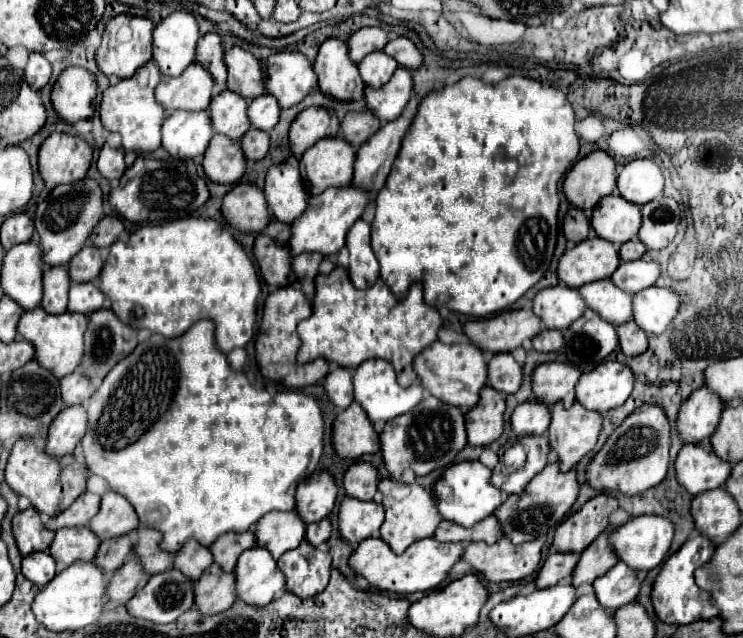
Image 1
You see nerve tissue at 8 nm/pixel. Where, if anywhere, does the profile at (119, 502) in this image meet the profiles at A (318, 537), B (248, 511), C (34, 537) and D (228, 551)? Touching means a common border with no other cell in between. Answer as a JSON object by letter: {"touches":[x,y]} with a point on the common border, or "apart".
{"A":"apart","B":{"touches":[129,504]},"C":"apart","D":"apart"}

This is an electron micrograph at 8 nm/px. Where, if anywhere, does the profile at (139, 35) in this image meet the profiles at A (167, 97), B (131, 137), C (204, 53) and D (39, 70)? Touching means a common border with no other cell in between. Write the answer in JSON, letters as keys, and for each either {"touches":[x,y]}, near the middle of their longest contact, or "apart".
{"A":"apart","B":{"touches":[134,72]},"C":"apart","D":"apart"}

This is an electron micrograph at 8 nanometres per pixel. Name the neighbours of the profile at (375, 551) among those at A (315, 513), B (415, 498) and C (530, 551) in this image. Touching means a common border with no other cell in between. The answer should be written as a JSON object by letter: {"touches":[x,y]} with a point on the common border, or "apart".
{"A":"apart","B":{"touches":[406,548]},"C":{"touches":[463,551]}}

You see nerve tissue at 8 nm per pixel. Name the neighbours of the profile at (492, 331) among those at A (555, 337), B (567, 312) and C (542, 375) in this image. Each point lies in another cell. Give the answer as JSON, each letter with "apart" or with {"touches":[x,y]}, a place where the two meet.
{"A":{"touches":[536,334]},"B":{"touches":[537,316]},"C":"apart"}

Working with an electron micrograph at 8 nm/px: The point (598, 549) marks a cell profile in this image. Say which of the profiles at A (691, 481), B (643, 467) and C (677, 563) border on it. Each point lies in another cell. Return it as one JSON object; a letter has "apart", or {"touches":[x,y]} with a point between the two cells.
{"A":"apart","B":"apart","C":"apart"}

